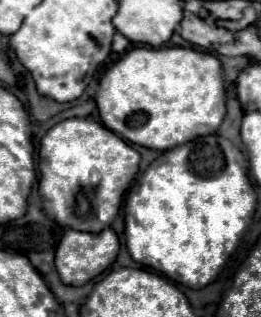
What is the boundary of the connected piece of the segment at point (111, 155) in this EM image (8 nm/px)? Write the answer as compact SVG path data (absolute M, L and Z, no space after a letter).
M71 117L51 127L41 139L39 171L39 195L43 199L45 213L63 228L100 233L111 225L113 217L124 203L139 171L139 153L101 123L83 117Z

